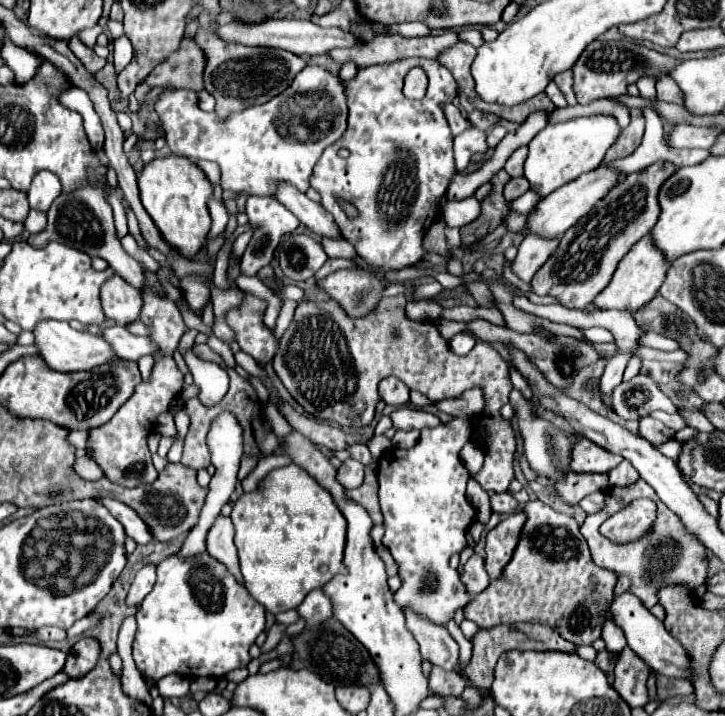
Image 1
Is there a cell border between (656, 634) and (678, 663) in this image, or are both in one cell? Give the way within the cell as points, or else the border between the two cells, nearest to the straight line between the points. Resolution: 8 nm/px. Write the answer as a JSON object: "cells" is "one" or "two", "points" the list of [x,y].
{"cells":"one","points":[[665,648]]}

